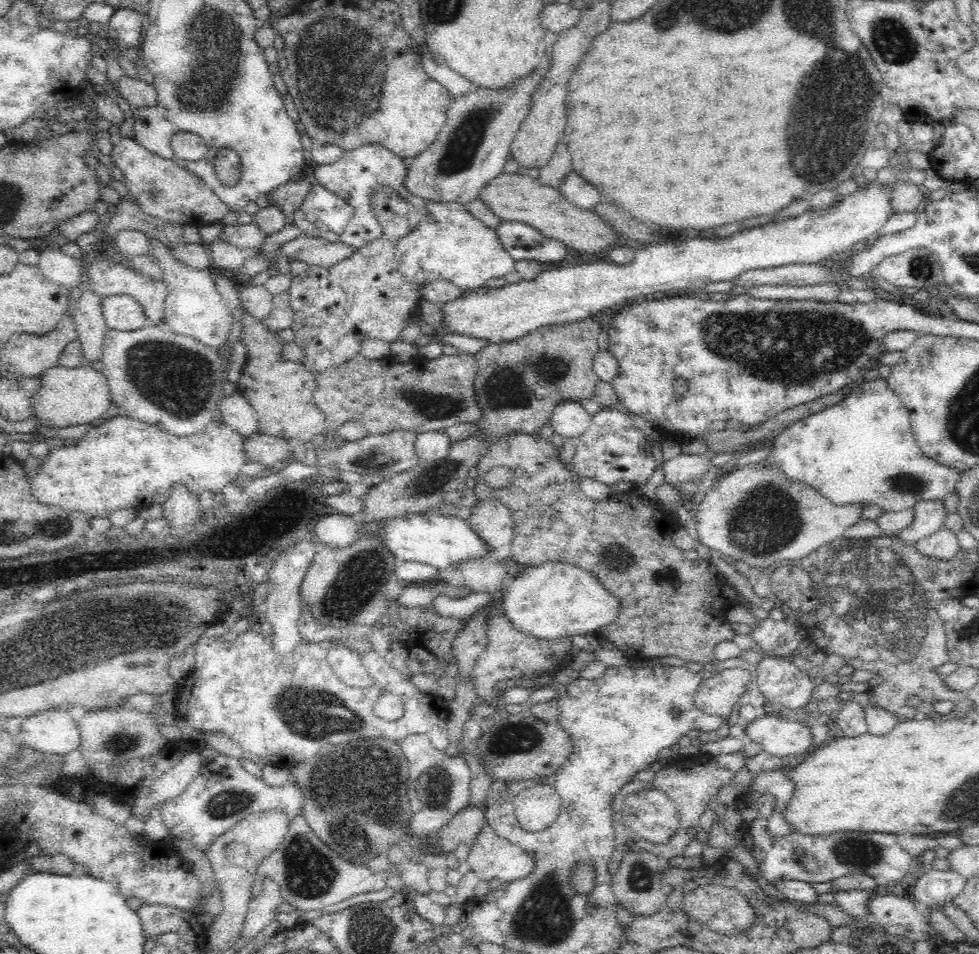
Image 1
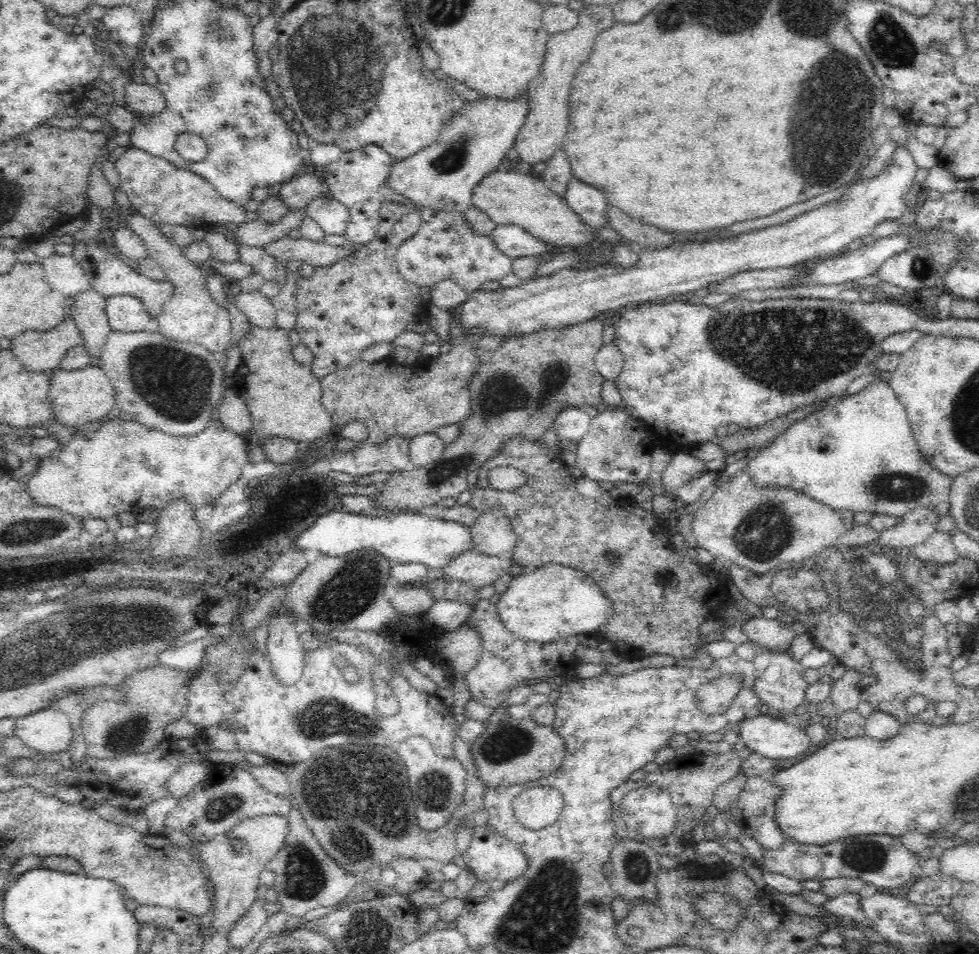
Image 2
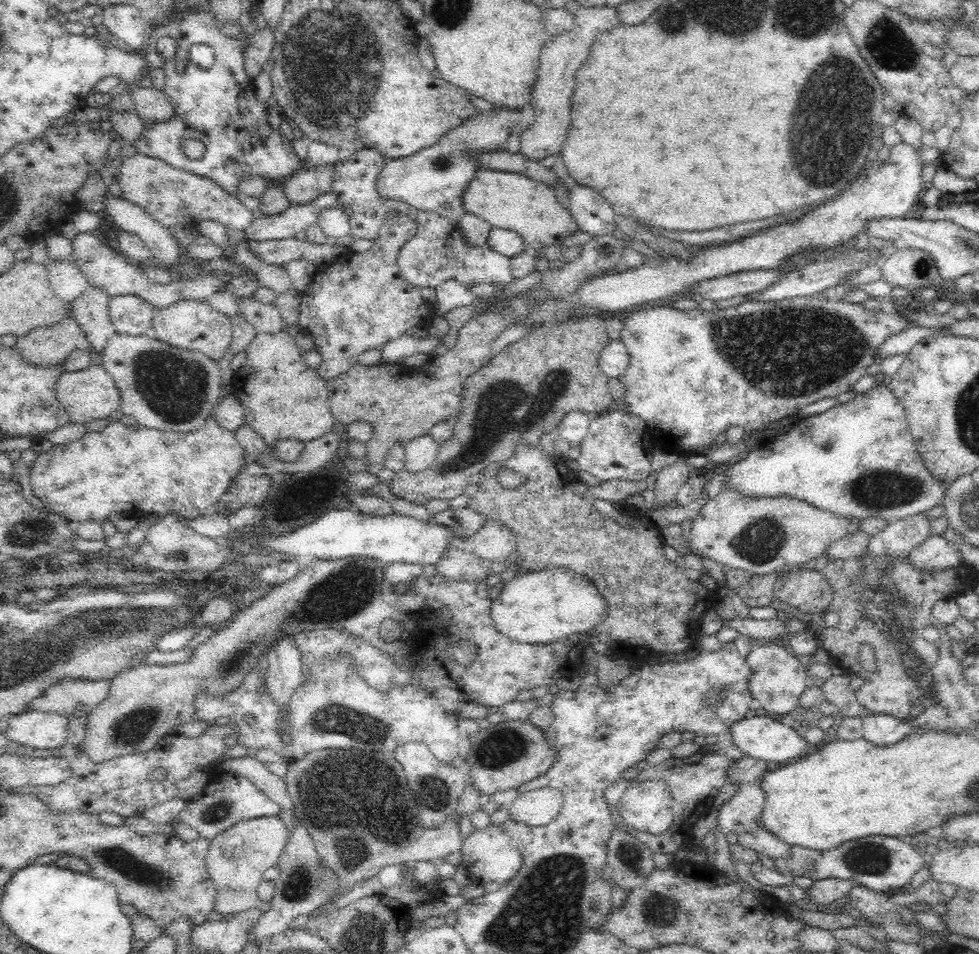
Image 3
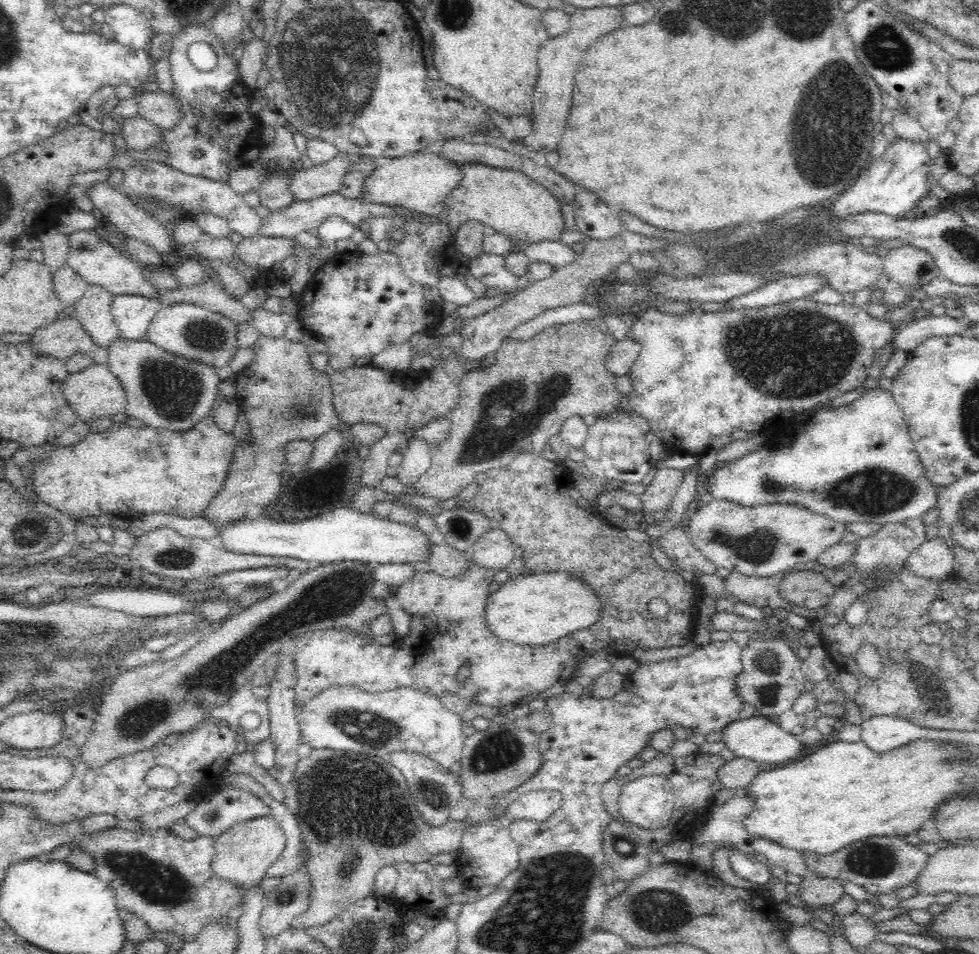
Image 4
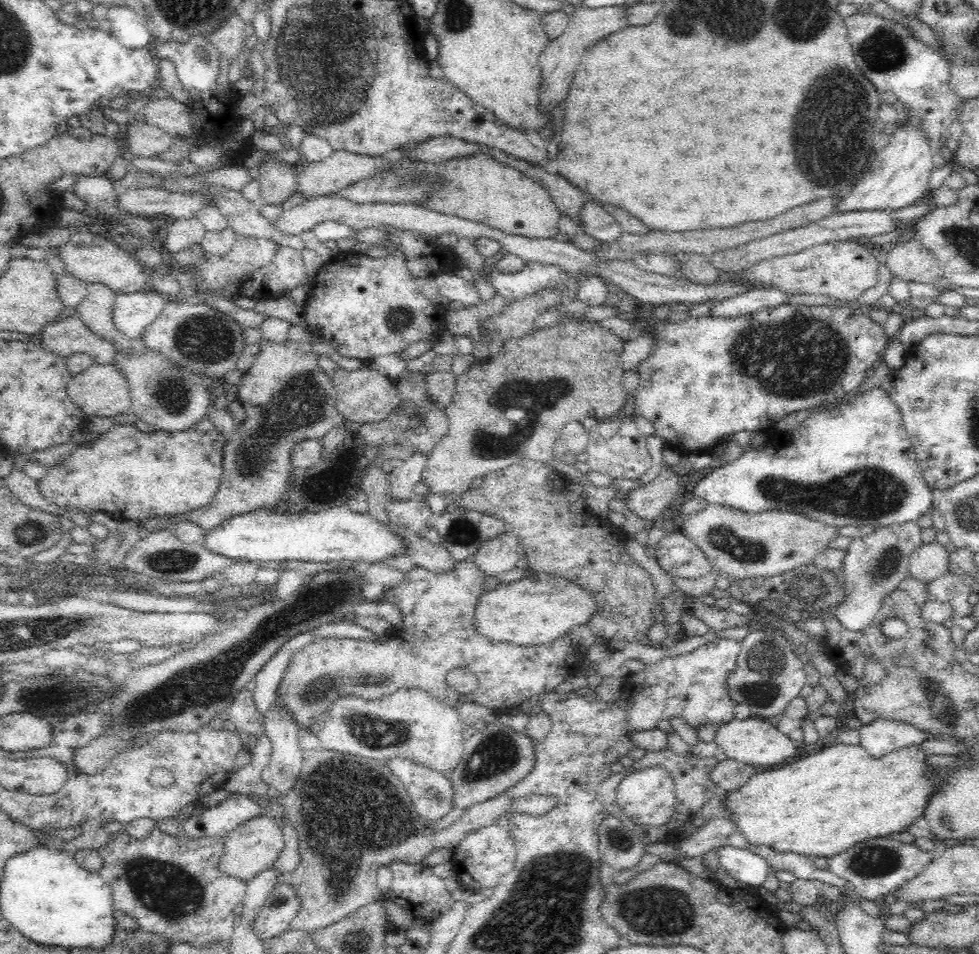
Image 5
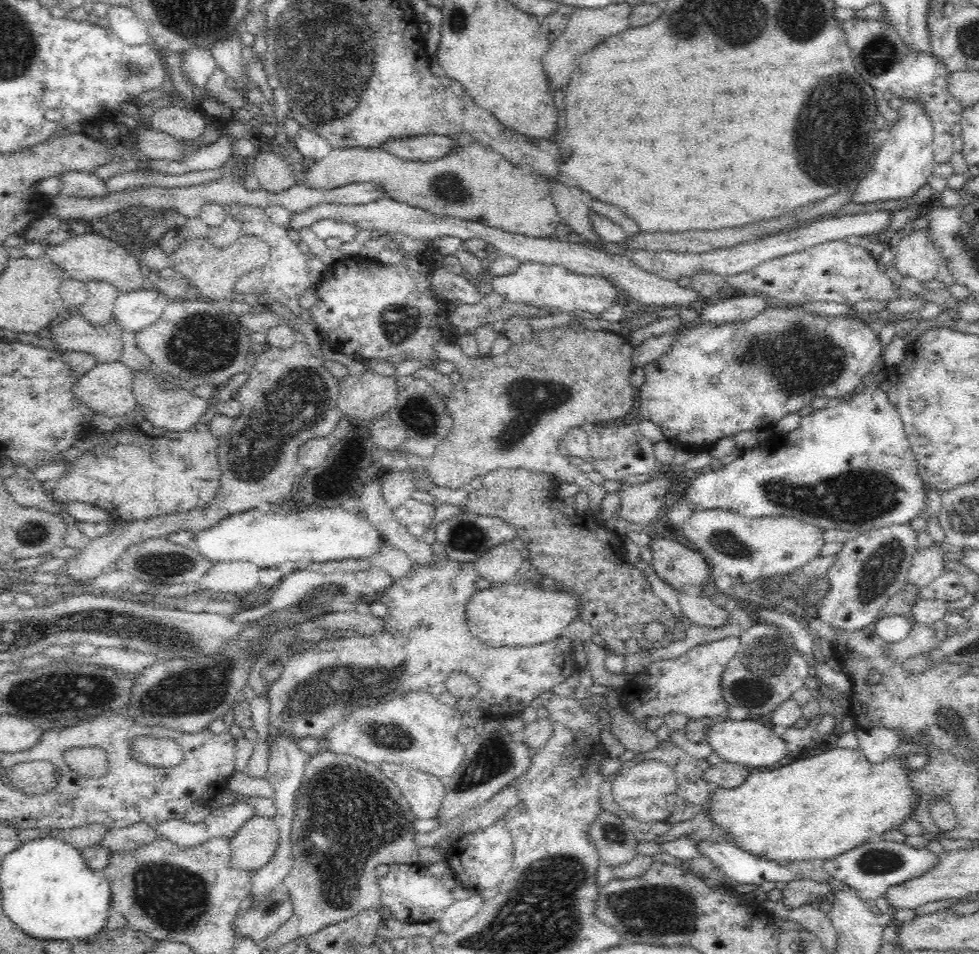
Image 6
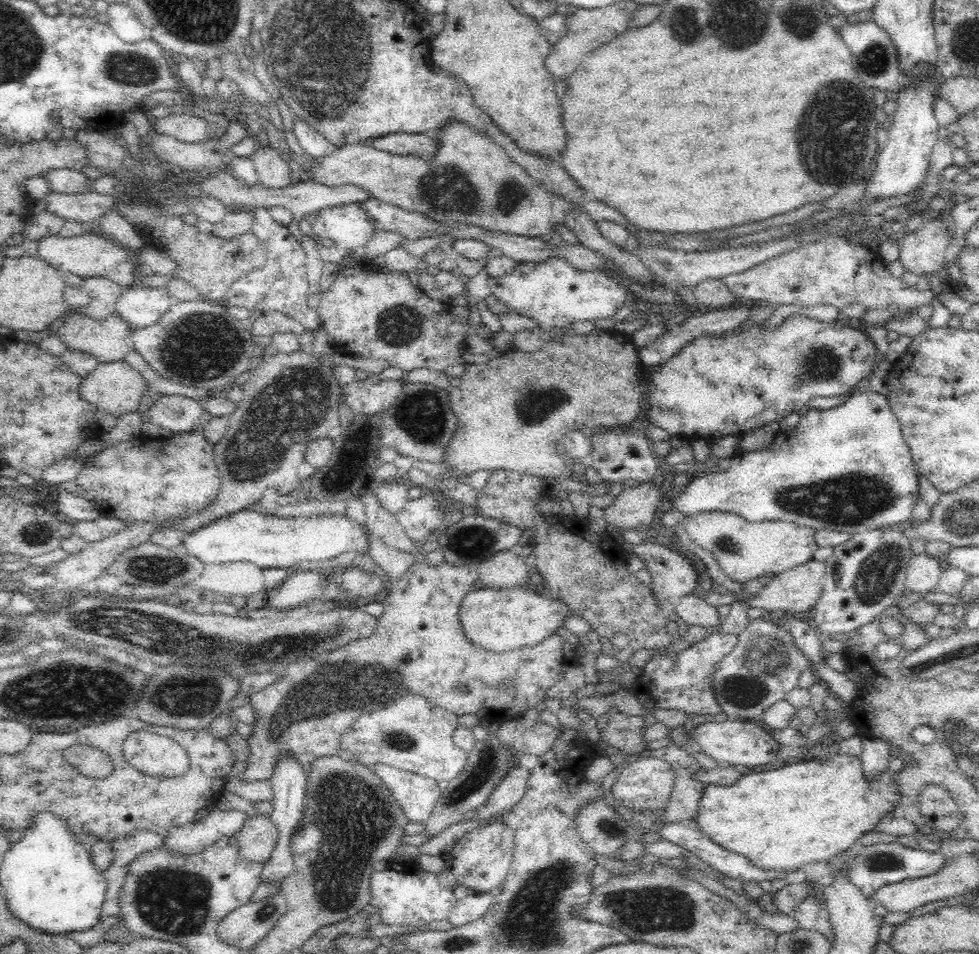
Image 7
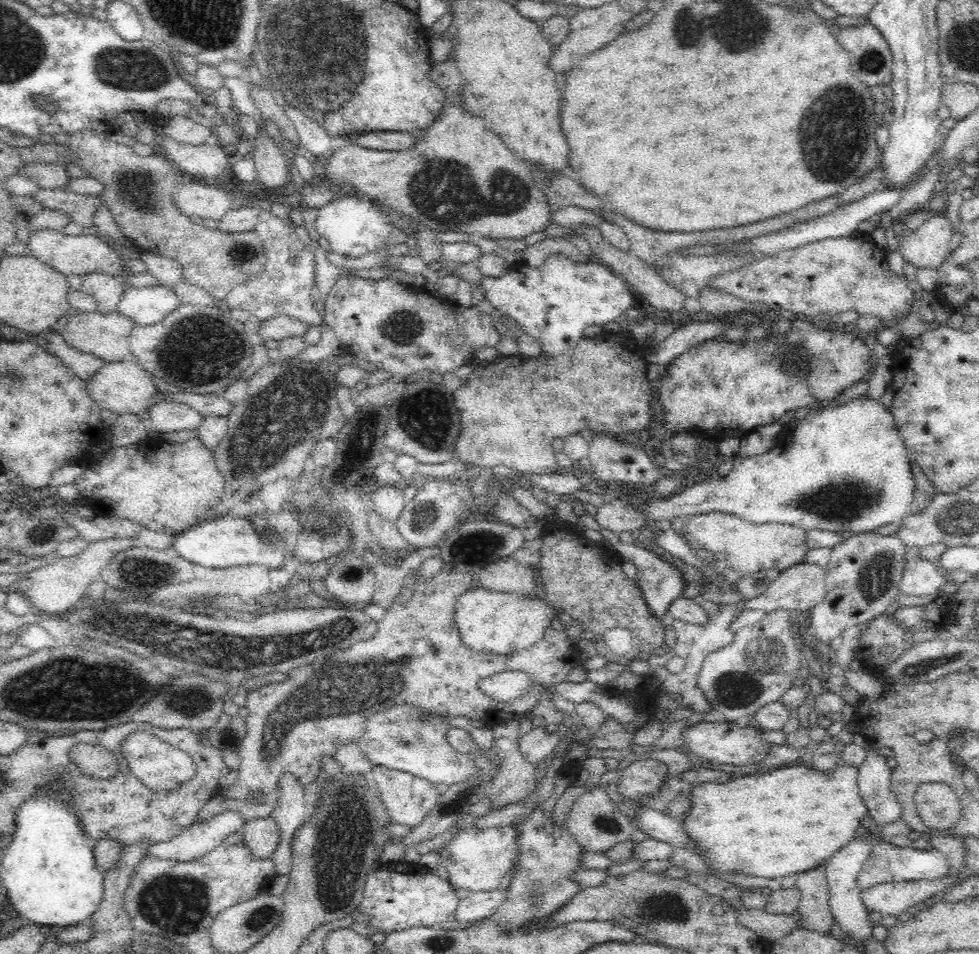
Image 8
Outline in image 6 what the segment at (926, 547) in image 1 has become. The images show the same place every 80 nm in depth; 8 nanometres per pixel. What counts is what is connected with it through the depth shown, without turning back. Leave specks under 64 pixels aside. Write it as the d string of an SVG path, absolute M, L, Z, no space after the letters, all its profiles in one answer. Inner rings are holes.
M936 544L918 549L912 557L906 582L920 589L929 585L935 578L944 574L944 558L946 555Z

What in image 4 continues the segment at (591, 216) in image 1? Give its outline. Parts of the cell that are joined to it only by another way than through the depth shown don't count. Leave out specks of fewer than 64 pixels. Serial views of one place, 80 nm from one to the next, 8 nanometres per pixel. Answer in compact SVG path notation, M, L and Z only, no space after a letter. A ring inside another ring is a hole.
M481 162L458 163L458 169L462 173L462 178L446 194L443 203L449 210L452 208L457 214L461 214L463 220L481 222L481 224L488 227L488 231L495 231L512 239L518 239L530 244L541 242L542 240L558 241L561 233L565 232L561 206L557 199L547 188L534 182L520 171L494 168Z

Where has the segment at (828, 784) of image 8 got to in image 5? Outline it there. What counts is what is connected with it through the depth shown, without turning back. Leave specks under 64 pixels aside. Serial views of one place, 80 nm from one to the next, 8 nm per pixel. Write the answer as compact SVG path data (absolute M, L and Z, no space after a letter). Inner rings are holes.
M836 743L834 746L830 746L830 748L811 750L811 754L805 755L805 757L801 756L796 762L786 764L782 768L759 771L752 774L748 778L748 782L740 787L740 790L728 791L722 799L721 805L717 804L717 807L718 810L723 809L726 812L727 816L736 824L737 829L740 830L740 833L746 838L746 841L752 846L768 846L778 853L794 853L812 858L830 858L866 839L887 837L891 833L907 831L914 819L923 816L922 812L924 812L924 806L926 806L928 798L930 798L932 790L938 786L938 781L934 779L932 773L926 773L924 775L924 772L930 772L929 767L924 765L925 758L924 752L921 752L916 745L890 752L884 758L873 758L868 755L868 752L860 744L856 746L845 746L844 744Z

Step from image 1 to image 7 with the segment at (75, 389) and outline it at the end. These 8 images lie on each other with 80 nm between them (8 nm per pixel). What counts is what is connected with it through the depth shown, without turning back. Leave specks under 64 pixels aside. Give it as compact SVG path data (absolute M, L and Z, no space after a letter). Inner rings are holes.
M125 360L99 363L99 365L81 380L80 396L97 410L118 416L129 412L138 412L140 399L148 392L147 380Z

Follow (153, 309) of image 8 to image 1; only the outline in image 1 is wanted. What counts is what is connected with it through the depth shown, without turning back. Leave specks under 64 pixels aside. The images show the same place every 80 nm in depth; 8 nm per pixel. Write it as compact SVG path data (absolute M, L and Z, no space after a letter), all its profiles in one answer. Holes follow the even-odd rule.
M130 295L103 297L102 312L107 328L112 330L138 330L148 322L140 303Z

